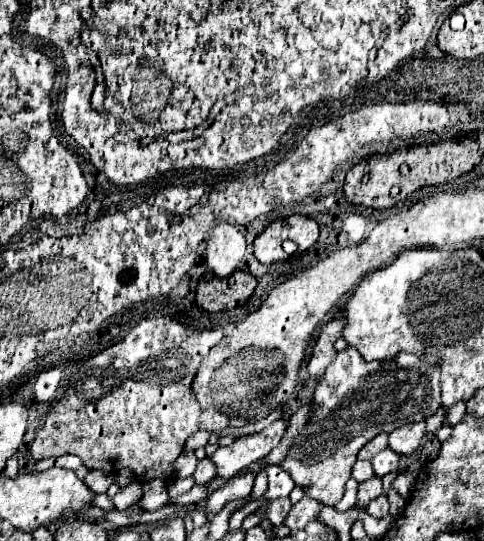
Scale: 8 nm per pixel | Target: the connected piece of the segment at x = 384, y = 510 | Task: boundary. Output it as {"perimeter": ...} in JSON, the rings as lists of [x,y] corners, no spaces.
{"perimeter":[[[379,495],[377,501],[369,503],[367,507],[367,513],[373,515],[373,517],[385,517],[389,513],[389,503],[387,503],[387,497],[385,495]]]}

